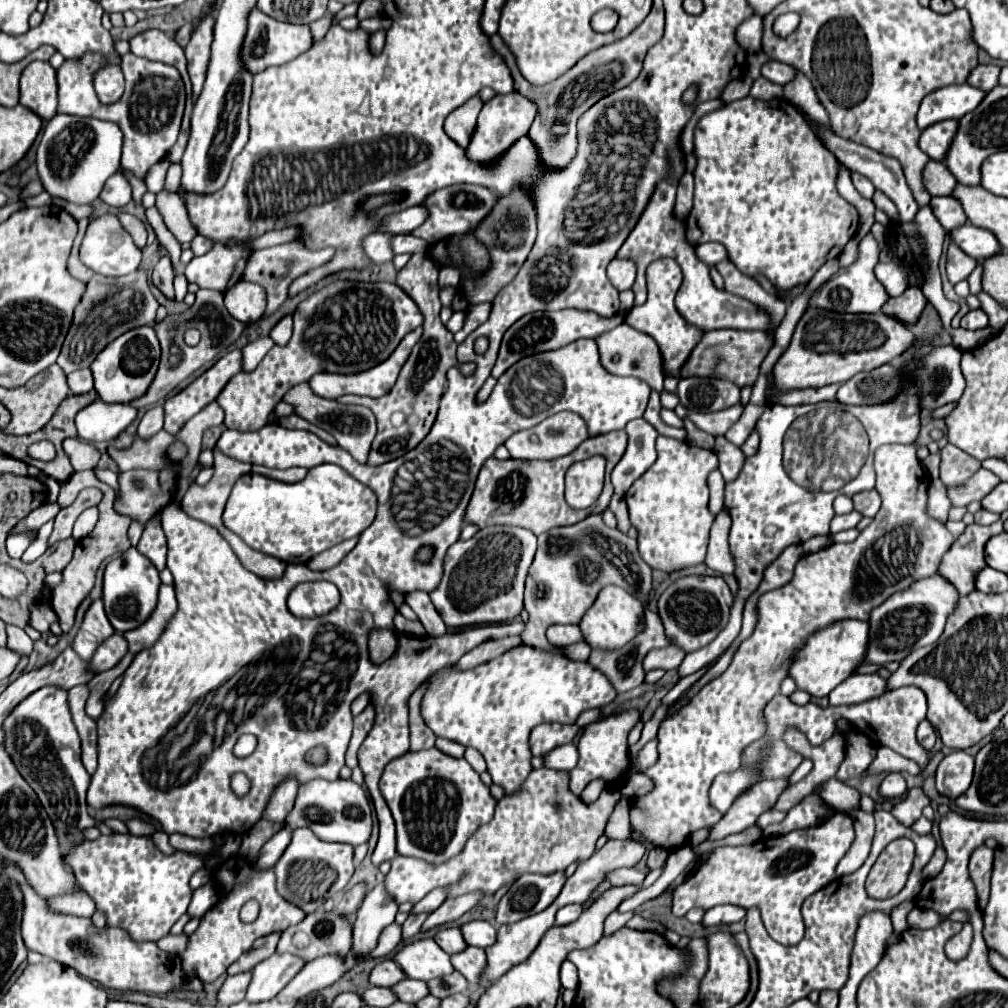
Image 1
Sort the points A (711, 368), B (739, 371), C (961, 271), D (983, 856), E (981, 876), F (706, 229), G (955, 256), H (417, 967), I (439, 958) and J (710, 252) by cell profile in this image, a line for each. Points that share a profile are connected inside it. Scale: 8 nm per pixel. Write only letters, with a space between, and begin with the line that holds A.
A B
C G
D E
F
H I
J

